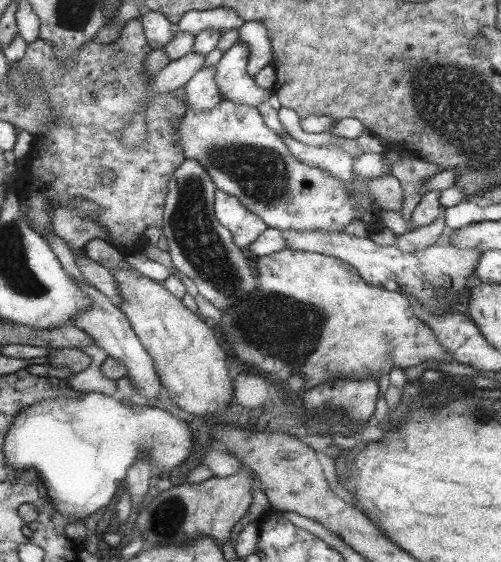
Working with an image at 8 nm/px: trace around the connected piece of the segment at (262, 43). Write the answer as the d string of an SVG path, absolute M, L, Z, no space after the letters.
M246 22L239 28L239 42L248 44L248 59L247 73L254 79L256 73L272 64L272 46L270 38L268 38L268 30L260 22Z

